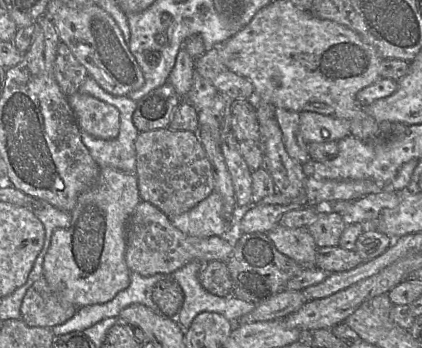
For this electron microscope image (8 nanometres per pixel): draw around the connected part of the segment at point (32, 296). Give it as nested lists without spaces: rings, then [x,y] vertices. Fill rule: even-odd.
[[[42,276],[26,291],[20,307],[21,320],[31,327],[52,328],[74,316],[78,308],[61,302]]]

